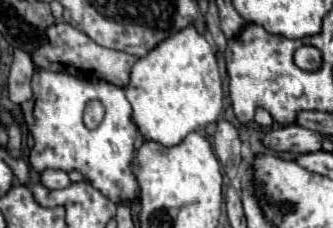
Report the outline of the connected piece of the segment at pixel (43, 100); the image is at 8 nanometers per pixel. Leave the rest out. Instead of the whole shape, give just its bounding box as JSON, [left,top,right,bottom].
[20,69,138,203]

